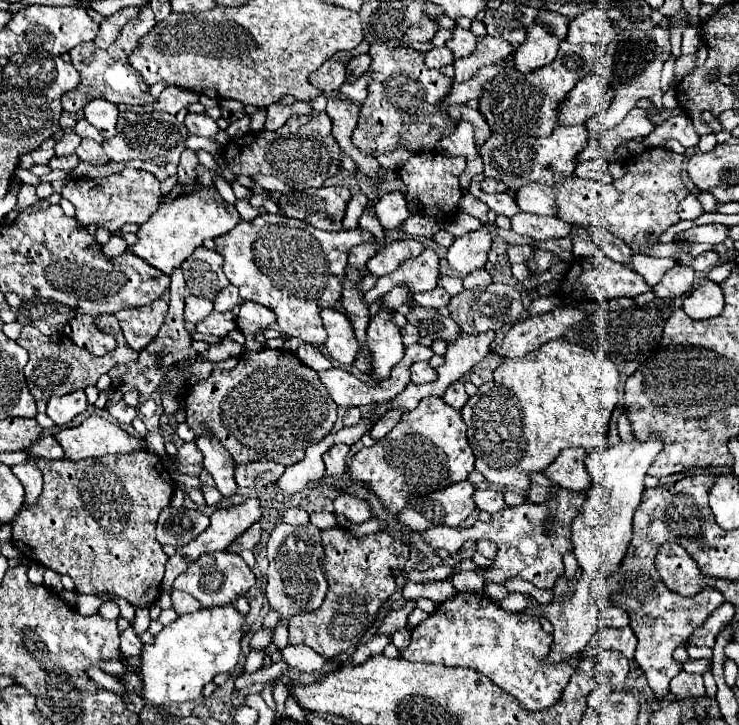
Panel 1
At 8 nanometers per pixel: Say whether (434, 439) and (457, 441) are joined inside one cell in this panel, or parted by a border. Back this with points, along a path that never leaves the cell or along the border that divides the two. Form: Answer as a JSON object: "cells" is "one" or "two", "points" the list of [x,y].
{"cells":"one","points":[[446,441]]}

